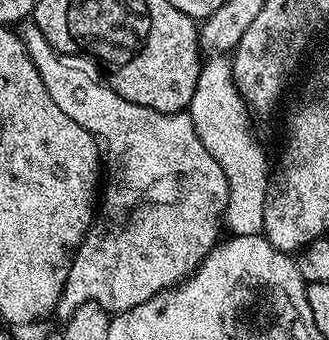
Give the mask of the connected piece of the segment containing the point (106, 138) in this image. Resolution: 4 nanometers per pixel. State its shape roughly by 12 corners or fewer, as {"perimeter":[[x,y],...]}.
{"perimeter":[[18,33],[96,138],[102,201],[56,305],[138,308],[216,247],[226,172],[191,114]]}

